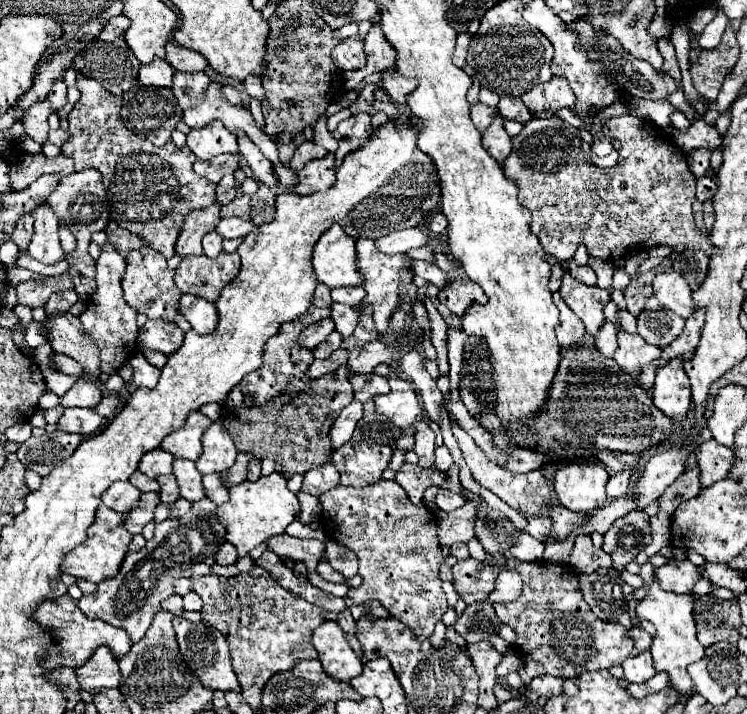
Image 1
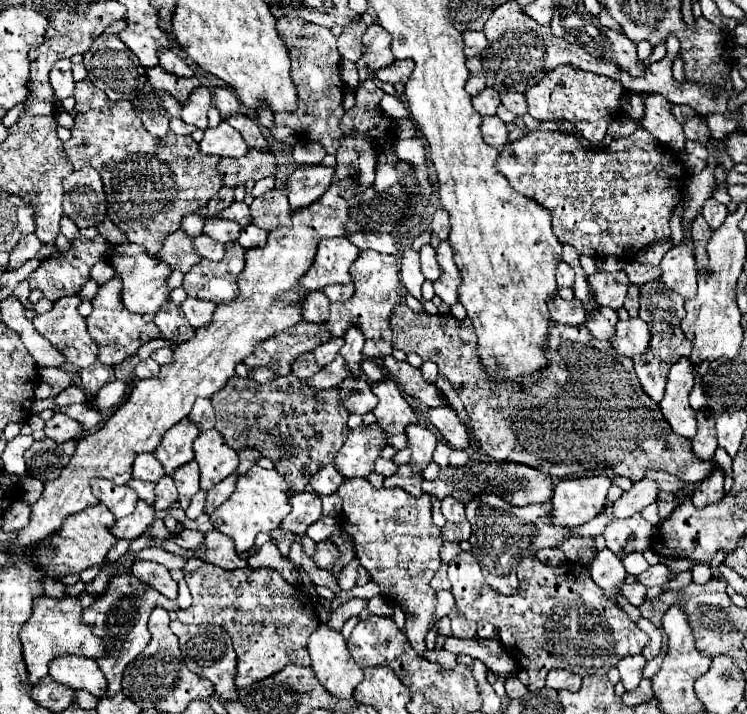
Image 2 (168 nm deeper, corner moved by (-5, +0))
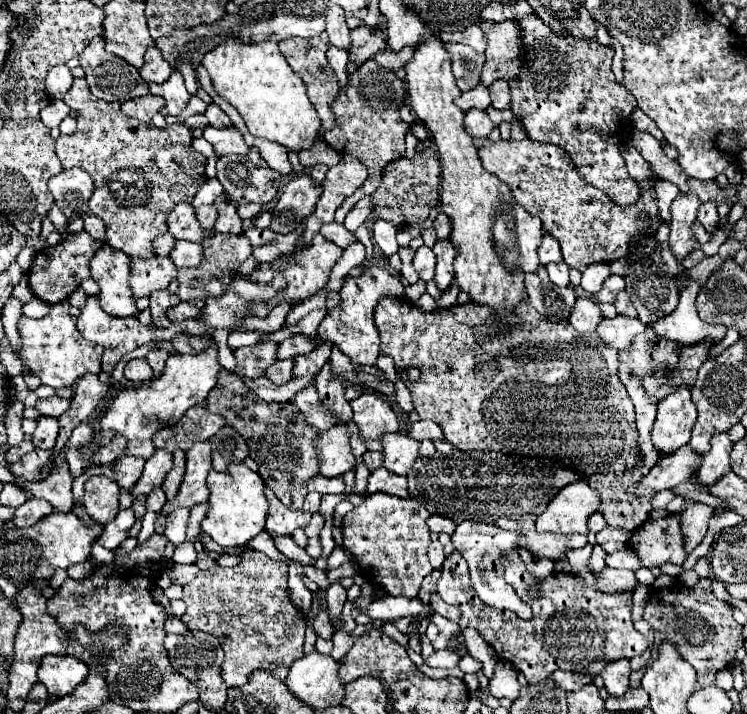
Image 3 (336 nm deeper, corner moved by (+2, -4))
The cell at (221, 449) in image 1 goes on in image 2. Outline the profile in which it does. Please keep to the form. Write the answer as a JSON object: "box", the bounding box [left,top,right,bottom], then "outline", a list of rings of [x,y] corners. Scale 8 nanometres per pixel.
{"box":[194,430,238,490],"outline":[[[204,430],[194,440],[196,462],[200,464],[200,488],[208,490],[238,468],[238,452],[230,448],[218,430]]]}

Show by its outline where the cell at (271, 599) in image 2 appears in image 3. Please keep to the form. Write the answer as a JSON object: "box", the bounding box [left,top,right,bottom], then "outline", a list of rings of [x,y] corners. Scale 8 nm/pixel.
{"box":[181,552,307,686],"outline":[[[245,552],[233,568],[213,566],[201,572],[193,582],[183,586],[187,612],[181,622],[187,630],[201,630],[219,636],[225,660],[221,678],[227,686],[243,686],[253,670],[265,668],[285,682],[291,664],[303,656],[303,634],[307,628],[305,614],[289,598],[287,564],[267,558],[261,552]]]}

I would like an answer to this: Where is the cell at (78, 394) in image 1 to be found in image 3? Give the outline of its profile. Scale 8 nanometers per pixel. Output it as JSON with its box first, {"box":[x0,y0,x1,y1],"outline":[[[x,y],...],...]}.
{"box":[35,396,69,418],"outline":[[[59,396],[37,400],[37,404],[35,404],[35,410],[41,416],[51,416],[51,418],[59,418],[67,408],[69,408],[69,400],[59,398]]]}

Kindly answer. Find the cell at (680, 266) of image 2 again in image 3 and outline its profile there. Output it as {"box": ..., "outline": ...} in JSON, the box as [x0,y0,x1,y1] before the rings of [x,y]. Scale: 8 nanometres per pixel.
{"box":[669,194,699,262],"outline":[[[679,194],[673,204],[671,204],[671,236],[669,236],[669,244],[673,254],[677,256],[679,262],[683,262],[683,258],[693,250],[699,248],[699,242],[695,240],[691,226],[697,218],[697,208],[699,208],[699,200],[693,194]]]}

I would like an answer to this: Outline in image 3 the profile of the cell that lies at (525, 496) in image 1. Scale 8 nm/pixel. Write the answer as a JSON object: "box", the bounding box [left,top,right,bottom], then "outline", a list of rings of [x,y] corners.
{"box":[407,420,443,440],"outline":[[[419,420],[419,422],[411,424],[411,426],[407,428],[407,434],[409,434],[411,438],[415,438],[415,440],[425,440],[425,438],[429,438],[429,440],[435,440],[435,438],[443,440],[441,428],[439,428],[435,422],[431,422],[431,420]]]}

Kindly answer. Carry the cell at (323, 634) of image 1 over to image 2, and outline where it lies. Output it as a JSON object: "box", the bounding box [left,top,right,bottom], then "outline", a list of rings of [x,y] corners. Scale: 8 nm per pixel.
{"box":[308,624,364,698],"outline":[[[320,624],[308,640],[308,652],[320,684],[330,694],[350,698],[354,688],[364,680],[362,668],[352,662],[346,640],[338,630]]]}

